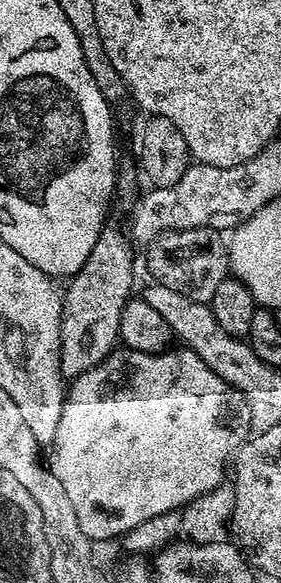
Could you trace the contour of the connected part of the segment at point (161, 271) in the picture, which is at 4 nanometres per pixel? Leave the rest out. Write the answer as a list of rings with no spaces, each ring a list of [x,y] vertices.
[[[173,229],[161,233],[149,245],[146,254],[146,265],[155,282],[164,287],[172,287],[172,291],[180,291],[180,295],[188,295],[188,299],[211,302],[221,281],[228,277],[228,249],[223,238],[213,229]]]

